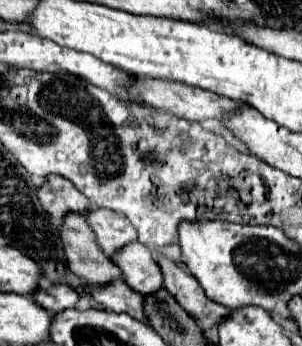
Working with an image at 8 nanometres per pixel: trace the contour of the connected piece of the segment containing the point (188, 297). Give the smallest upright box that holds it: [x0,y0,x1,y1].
[158,255,228,329]

